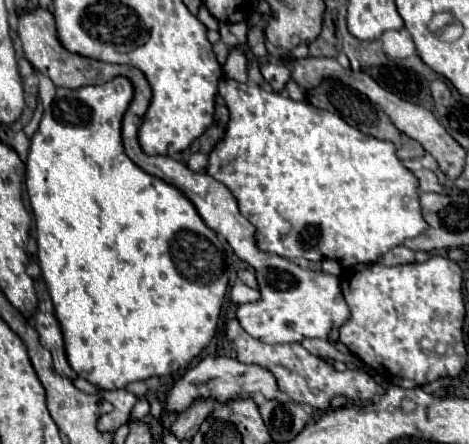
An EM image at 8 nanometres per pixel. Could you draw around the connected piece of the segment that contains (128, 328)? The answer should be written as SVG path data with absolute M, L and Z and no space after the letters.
M115 77L109 83L93 85L93 87L79 87L79 89L57 89L53 103L45 109L43 119L39 123L37 133L31 139L31 149L27 157L27 175L25 185L29 193L29 201L35 215L37 225L37 245L39 245L39 263L43 271L43 279L47 283L49 295L55 305L55 315L61 323L65 337L65 349L69 355L71 367L77 371L79 377L87 379L89 383L101 389L123 389L129 383L145 381L155 375L171 375L191 363L203 347L211 341L217 329L219 311L223 305L223 297L227 291L227 271L223 259L223 247L215 231L211 231L205 221L199 217L195 205L171 183L145 173L137 167L125 153L121 141L121 121L123 115L133 99L133 83L127 77Z

